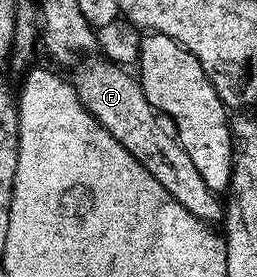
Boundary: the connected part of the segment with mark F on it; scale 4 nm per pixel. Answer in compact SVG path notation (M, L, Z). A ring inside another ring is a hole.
M95 57L84 58L74 68L76 71L73 86L83 108L141 166L149 169L149 173L153 173L153 177L157 177L161 185L165 185L165 193L169 193L173 201L185 205L185 209L189 209L193 217L203 220L208 225L214 224L214 219L215 222L222 220L224 204L220 196L211 191L209 185L205 185L205 180L202 179L201 173L197 173L193 160L189 158L189 153L185 153L174 130L166 122L161 121L155 108L149 105L138 78L132 72L130 75L127 72L130 70L126 66L102 57L91 58Z

